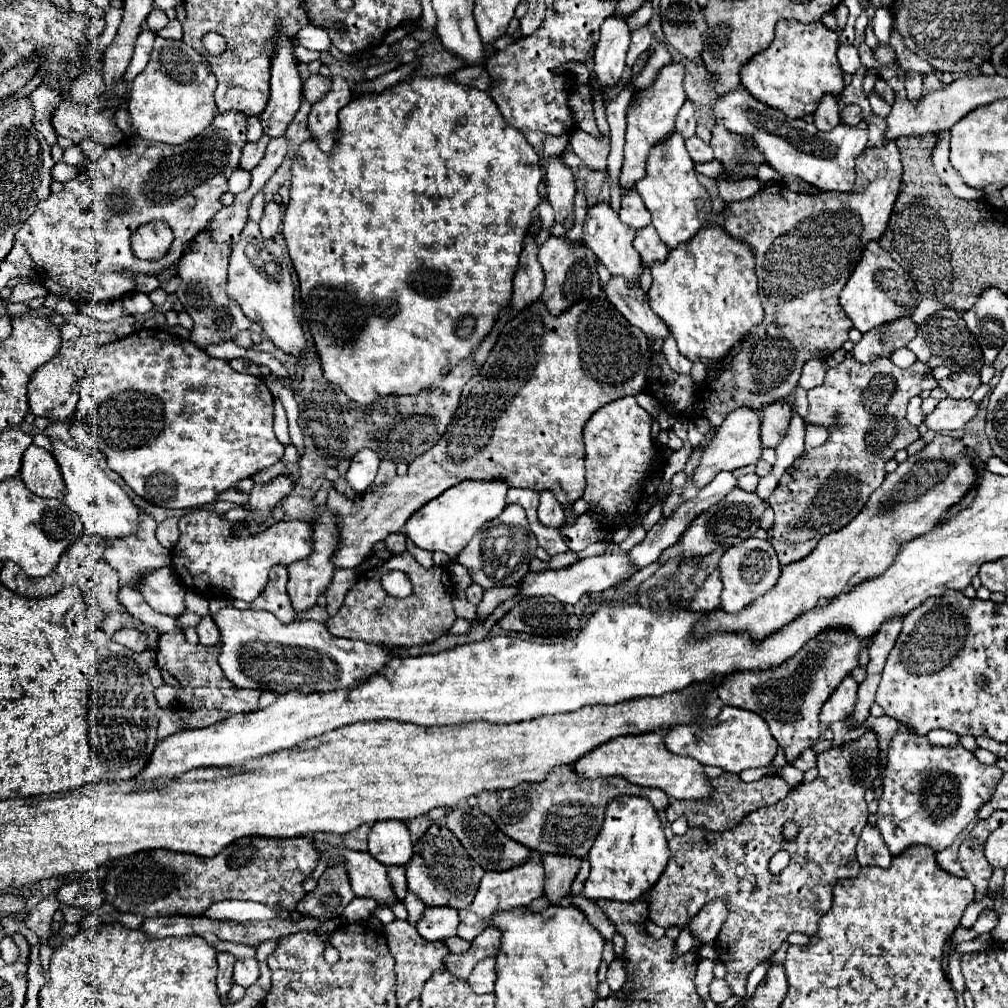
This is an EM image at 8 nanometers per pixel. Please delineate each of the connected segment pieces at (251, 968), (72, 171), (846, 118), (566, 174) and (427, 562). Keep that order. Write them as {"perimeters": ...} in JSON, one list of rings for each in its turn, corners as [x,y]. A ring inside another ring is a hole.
{"perimeters":[[[[237,959],[233,967],[233,983],[241,987],[251,987],[259,977],[259,967],[257,959]]],[[[55,163],[55,167],[51,169],[51,175],[55,181],[61,181],[61,183],[67,183],[71,181],[73,177],[79,175],[79,169],[77,167],[71,167],[67,163]]],[[[847,105],[843,111],[843,123],[845,125],[857,125],[863,119],[861,107],[859,105]]],[[[549,159],[543,165],[545,177],[547,177],[547,189],[549,189],[549,203],[555,211],[555,223],[561,223],[567,231],[575,225],[573,215],[573,197],[575,197],[575,179],[571,169],[555,159]]],[[[406,537],[406,549],[409,551],[415,559],[425,568],[428,569],[434,565],[432,559],[432,553],[430,551],[419,549],[415,547],[409,539]]]]}

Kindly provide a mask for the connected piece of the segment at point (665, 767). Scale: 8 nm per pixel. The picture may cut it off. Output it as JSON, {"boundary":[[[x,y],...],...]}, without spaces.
{"boundary":[[[641,733],[641,735],[625,735],[615,737],[597,749],[585,753],[577,759],[571,769],[585,779],[599,779],[599,777],[625,777],[633,785],[641,787],[657,787],[667,797],[673,799],[701,799],[711,793],[711,785],[707,775],[703,773],[703,765],[689,757],[673,755],[665,749],[661,733]]]}

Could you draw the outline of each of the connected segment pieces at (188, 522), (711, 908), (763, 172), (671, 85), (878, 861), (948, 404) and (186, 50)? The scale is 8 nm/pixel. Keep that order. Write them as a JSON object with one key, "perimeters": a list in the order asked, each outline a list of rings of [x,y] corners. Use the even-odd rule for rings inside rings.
{"perimeters":[[[[203,509],[187,513],[179,519],[181,537],[179,537],[179,541],[173,549],[173,569],[187,589],[197,591],[203,597],[205,595],[213,595],[213,597],[215,595],[225,595],[225,597],[233,597],[233,599],[241,599],[241,601],[251,603],[265,589],[267,573],[273,565],[277,565],[277,563],[291,565],[293,561],[309,557],[309,553],[311,553],[311,523],[279,521],[261,535],[249,535],[249,533],[245,533],[245,529],[241,529],[239,533],[233,535],[231,533],[233,525],[237,525],[237,523],[227,523],[227,521],[221,519],[221,515],[217,515],[213,511],[203,511]]],[[[715,899],[709,905],[705,905],[697,917],[691,919],[689,931],[699,943],[711,943],[711,941],[715,941],[725,917],[727,917],[725,901]]],[[[761,165],[761,167],[759,167],[759,175],[757,175],[757,179],[759,179],[761,183],[773,183],[773,181],[779,181],[781,177],[779,177],[779,173],[777,173],[773,167],[769,167],[769,165]]],[[[671,61],[669,65],[665,65],[659,75],[655,77],[655,81],[645,87],[639,89],[635,93],[635,103],[631,105],[629,113],[627,113],[627,135],[625,135],[625,161],[623,161],[623,169],[621,169],[621,187],[625,189],[633,189],[635,181],[645,177],[645,163],[647,163],[647,153],[653,145],[657,145],[659,141],[667,139],[673,129],[675,129],[675,115],[681,109],[681,105],[685,103],[685,91],[683,91],[683,75],[685,75],[685,65]]],[[[865,825],[865,829],[861,831],[859,841],[857,841],[857,861],[861,867],[865,865],[889,867],[891,865],[891,853],[877,825]]],[[[943,399],[943,401],[939,401],[937,409],[925,417],[925,423],[933,431],[961,429],[967,421],[971,421],[975,417],[977,409],[979,409],[979,405],[973,403],[971,399],[967,399],[967,401]]],[[[157,37],[149,65],[131,83],[127,111],[133,119],[137,137],[171,145],[179,145],[197,137],[217,113],[213,101],[215,87],[217,79],[205,57],[201,57],[183,41]]]]}

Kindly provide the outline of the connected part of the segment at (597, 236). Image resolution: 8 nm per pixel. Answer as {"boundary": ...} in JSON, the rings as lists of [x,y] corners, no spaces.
{"boundary":[[[595,203],[583,221],[583,241],[585,245],[597,255],[597,259],[609,269],[611,275],[623,275],[629,283],[635,283],[639,279],[639,273],[643,271],[641,257],[633,249],[631,241],[635,239],[635,229],[621,223],[619,215],[611,209],[609,203]]]}

